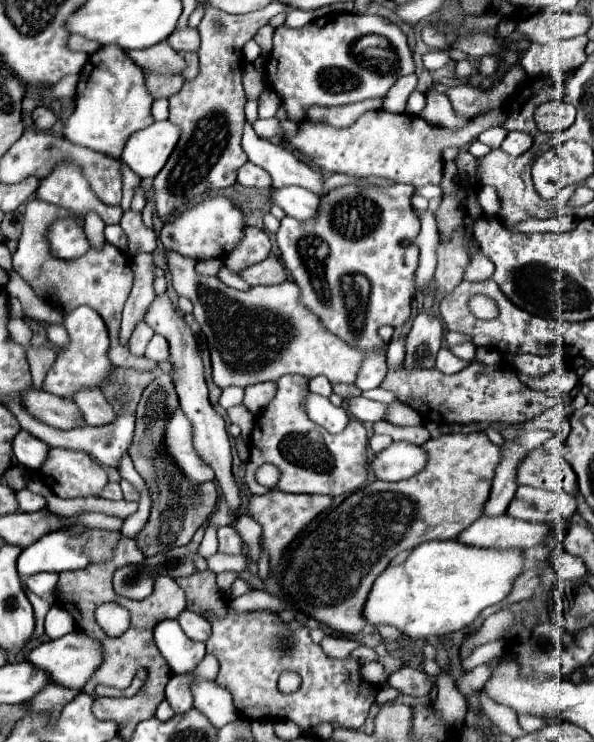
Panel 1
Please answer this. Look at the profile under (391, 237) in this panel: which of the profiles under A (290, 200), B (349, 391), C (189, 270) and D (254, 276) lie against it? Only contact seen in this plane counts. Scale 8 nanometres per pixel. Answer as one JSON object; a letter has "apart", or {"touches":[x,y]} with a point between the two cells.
{"A":{"touches":[307,219]},"B":{"touches":[357,387]},"C":{"touches":[328,328]},"D":{"touches":[283,264]}}

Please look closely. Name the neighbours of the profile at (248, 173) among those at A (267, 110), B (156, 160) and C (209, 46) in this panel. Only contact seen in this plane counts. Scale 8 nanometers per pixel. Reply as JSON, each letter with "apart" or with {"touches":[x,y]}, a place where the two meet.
{"A":"apart","B":"apart","C":{"touches":[238,170]}}

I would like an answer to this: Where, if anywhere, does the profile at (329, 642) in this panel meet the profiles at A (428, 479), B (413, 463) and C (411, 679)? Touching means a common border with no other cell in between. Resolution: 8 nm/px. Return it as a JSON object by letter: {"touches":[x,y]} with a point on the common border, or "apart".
{"A":{"touches":[339,635]},"B":"apart","C":"apart"}

